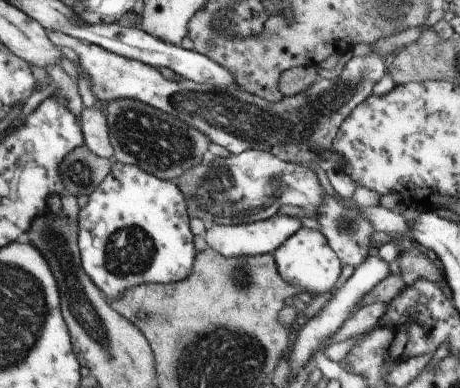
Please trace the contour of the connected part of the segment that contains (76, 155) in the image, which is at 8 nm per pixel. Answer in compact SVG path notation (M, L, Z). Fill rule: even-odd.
M85 144L75 148L60 163L65 196L90 196L109 175L112 165L107 158L93 153Z

